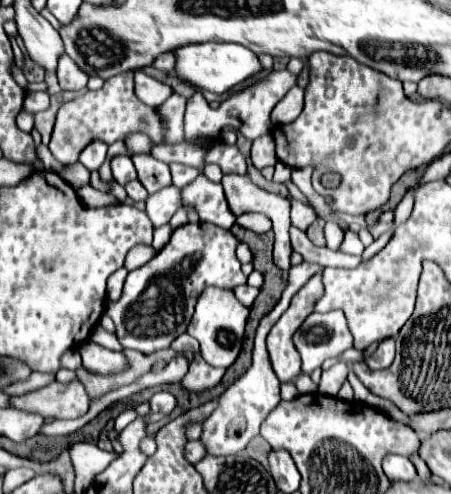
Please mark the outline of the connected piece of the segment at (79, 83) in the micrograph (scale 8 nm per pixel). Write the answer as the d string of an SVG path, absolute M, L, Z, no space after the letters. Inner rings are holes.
M64 54L58 62L58 82L62 90L84 90L88 76Z

